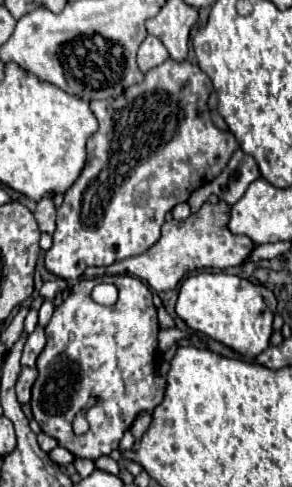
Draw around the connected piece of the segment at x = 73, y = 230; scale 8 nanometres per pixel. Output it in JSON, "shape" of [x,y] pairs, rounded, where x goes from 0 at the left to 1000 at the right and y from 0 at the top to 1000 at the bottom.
{"shape":[[[568,123],[562,131],[521,140],[514,148],[500,148],[500,160],[486,172],[466,172],[438,185],[425,185],[418,197],[404,197],[397,205],[315,205],[308,209],[308,226],[322,230],[329,246],[336,246],[336,267],[329,275],[308,279],[301,296],[295,296],[295,341],[281,349],[281,357],[267,361],[267,370],[247,378],[247,386],[233,386],[233,394],[219,394],[219,415],[212,423],[199,427],[199,452],[192,452],[192,472],[178,480],[185,489],[185,501],[178,509],[158,517],[151,526],[151,546],[164,550],[164,559],[178,559],[185,567],[199,571],[226,571],[226,575],[267,575],[288,554],[301,546],[377,546],[390,538],[411,538],[411,534],[432,534],[445,526],[473,526],[486,517],[500,517],[541,489],[548,489],[548,464],[562,460],[562,444],[568,435],[582,435],[603,419],[616,415],[637,415],[651,407],[651,398],[699,382],[705,378],[705,357],[733,357],[747,361],[781,329],[795,324],[795,316],[822,304],[815,287],[801,283],[795,271],[781,267],[753,267],[733,259],[733,251],[719,246],[719,226],[712,226],[712,197],[726,189],[726,168],[712,164],[705,148],[692,148],[671,131],[651,131],[644,123],[637,127],[603,127],[603,123]]]}

